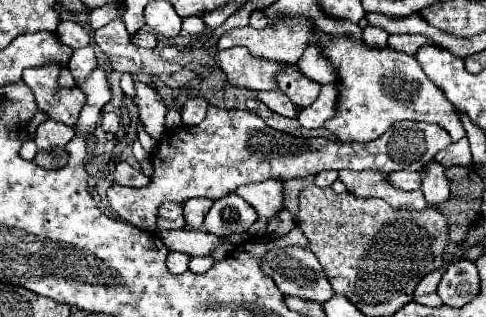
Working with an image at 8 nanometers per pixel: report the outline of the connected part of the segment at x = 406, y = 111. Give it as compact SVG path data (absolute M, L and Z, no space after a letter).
M321 36L325 58L335 66L341 86L341 98L337 102L337 116L331 118L325 128L331 130L343 142L371 142L379 138L397 120L423 120L439 124L449 132L453 142L465 136L461 120L443 92L425 76L419 62L413 56L385 50L369 50L363 42L353 38L329 38Z

